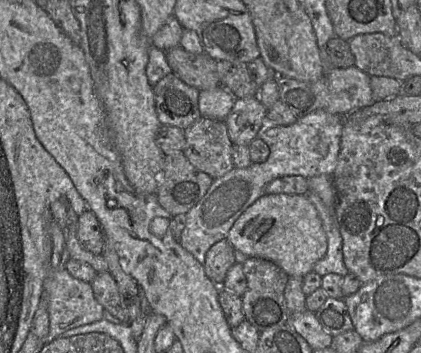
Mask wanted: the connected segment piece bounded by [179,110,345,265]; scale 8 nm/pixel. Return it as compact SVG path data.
M315 110L291 125L278 125L265 118L256 138L269 147L268 159L247 168L234 167L222 177L214 179L204 197L186 215L186 225L179 243L200 263L204 264L206 253L215 243L226 239L237 218L258 198L272 180L297 175L304 178L326 174L332 176L338 162L345 115Z

